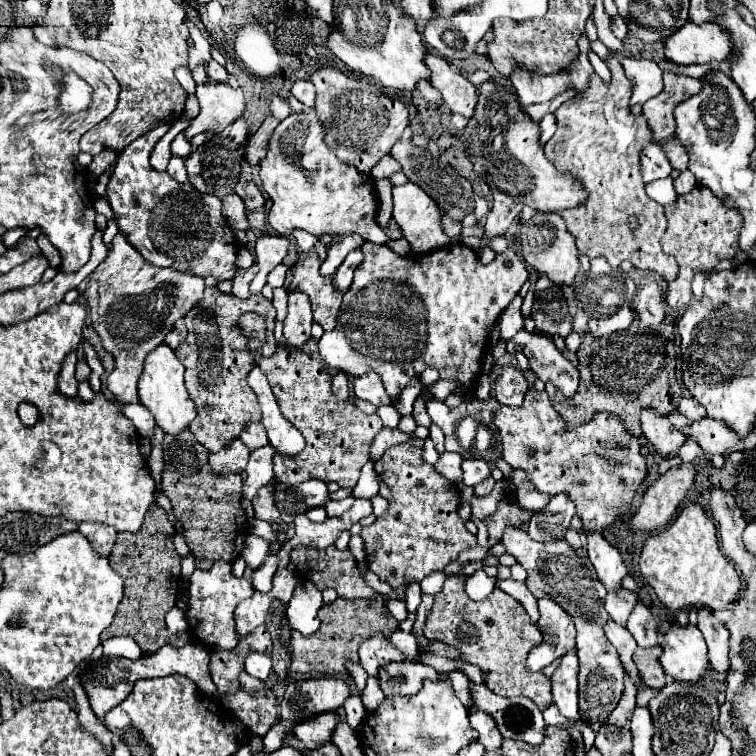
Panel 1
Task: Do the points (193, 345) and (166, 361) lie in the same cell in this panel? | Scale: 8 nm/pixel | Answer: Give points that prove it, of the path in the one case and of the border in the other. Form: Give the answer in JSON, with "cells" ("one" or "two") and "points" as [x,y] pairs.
{"cells":"two","points":[[175,350],[179,361],[184,365],[184,380],[189,397],[193,399],[197,408],[196,417],[188,428]]}

